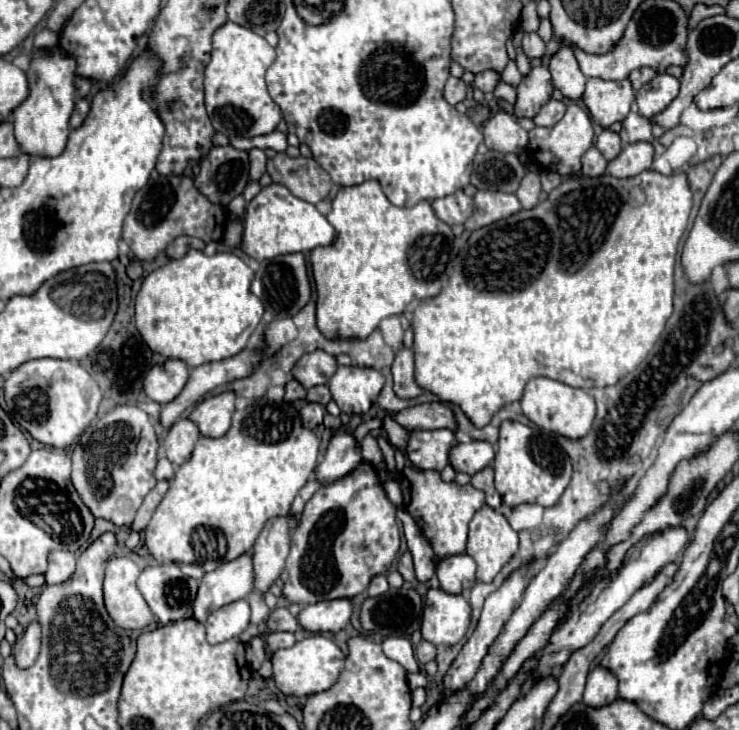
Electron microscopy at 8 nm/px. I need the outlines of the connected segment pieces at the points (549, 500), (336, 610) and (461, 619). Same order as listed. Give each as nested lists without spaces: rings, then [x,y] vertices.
[[[505,421],[499,433],[499,451],[493,461],[495,487],[507,507],[521,503],[539,503],[553,507],[571,481],[571,461],[551,433],[527,427],[523,423]]]
[[[333,599],[307,605],[297,615],[297,621],[305,631],[311,633],[323,633],[323,631],[337,633],[349,623],[351,613],[353,613],[351,599]]]
[[[429,589],[423,607],[421,635],[435,647],[451,647],[465,637],[469,619],[471,607],[463,595],[449,595],[441,589]]]

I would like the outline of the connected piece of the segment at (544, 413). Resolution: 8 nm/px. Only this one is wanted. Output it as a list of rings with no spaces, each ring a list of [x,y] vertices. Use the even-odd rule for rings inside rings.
[[[535,377],[527,383],[525,395],[521,399],[521,409],[523,409],[523,415],[529,421],[533,421],[537,427],[551,433],[559,433],[567,439],[585,437],[595,419],[595,401],[585,389],[575,389],[549,377]]]

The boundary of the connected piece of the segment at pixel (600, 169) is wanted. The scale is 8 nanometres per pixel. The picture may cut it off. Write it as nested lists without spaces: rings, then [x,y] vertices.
[[[591,147],[591,149],[583,155],[581,163],[583,163],[583,169],[581,169],[581,175],[583,175],[583,177],[601,177],[601,175],[605,173],[605,169],[607,169],[605,157],[603,157],[603,155],[599,153],[599,149],[595,149],[595,147]]]

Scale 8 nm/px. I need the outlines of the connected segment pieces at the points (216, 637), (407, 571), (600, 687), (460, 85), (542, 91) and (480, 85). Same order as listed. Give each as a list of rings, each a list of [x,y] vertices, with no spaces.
[[[245,599],[233,601],[207,617],[207,641],[209,643],[223,643],[233,637],[239,637],[249,625],[249,603]]]
[[[403,553],[403,557],[399,559],[399,573],[405,581],[413,581],[415,579],[415,571],[413,571],[413,561],[411,561],[411,553]]]
[[[595,667],[587,677],[583,703],[587,707],[605,707],[613,699],[617,699],[617,679],[607,669]]]
[[[449,77],[447,83],[445,83],[445,101],[449,105],[455,105],[455,103],[463,101],[465,99],[465,89],[467,89],[467,85],[463,83],[463,79]]]
[[[547,67],[531,69],[517,85],[517,101],[513,105],[513,115],[533,119],[537,111],[551,99],[551,93],[553,83],[549,69]]]
[[[481,71],[475,75],[475,87],[483,93],[493,93],[497,83],[501,81],[501,75],[497,71]]]

